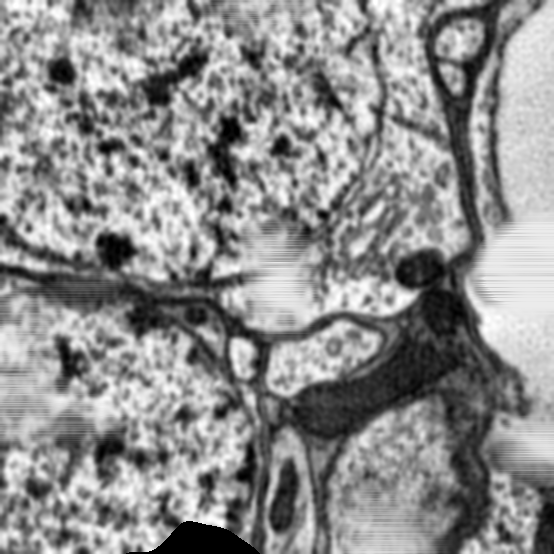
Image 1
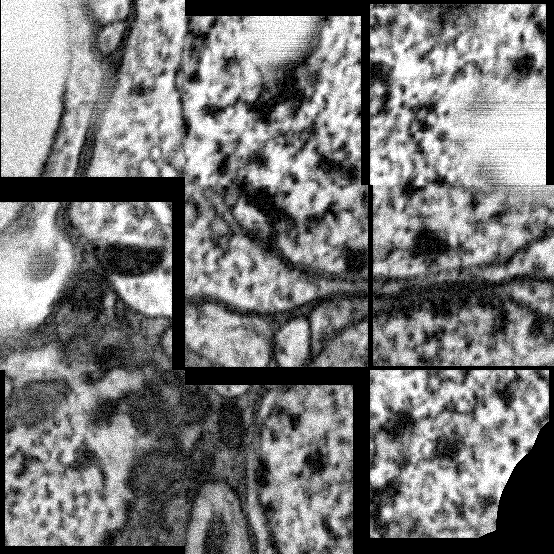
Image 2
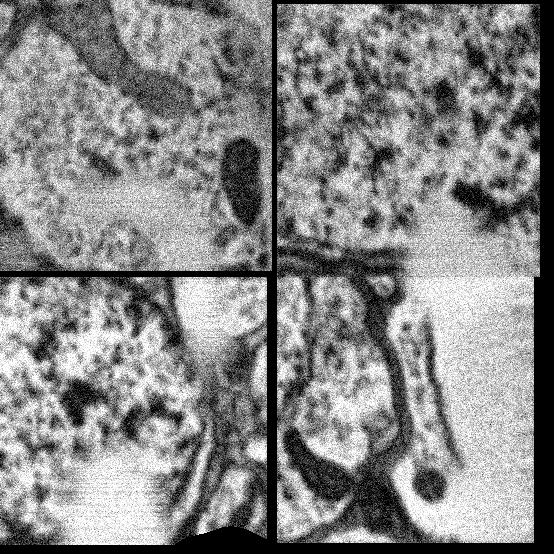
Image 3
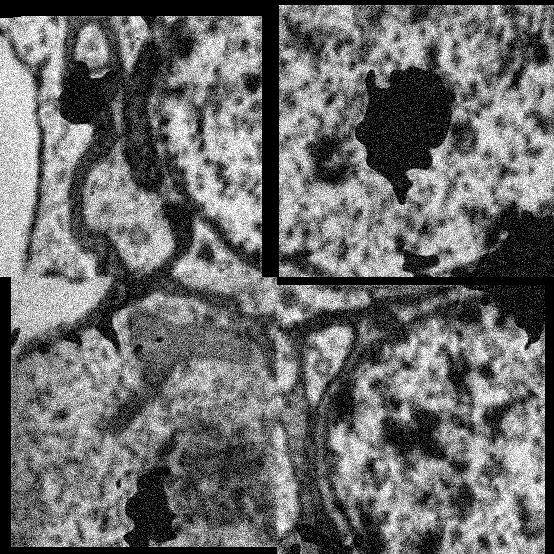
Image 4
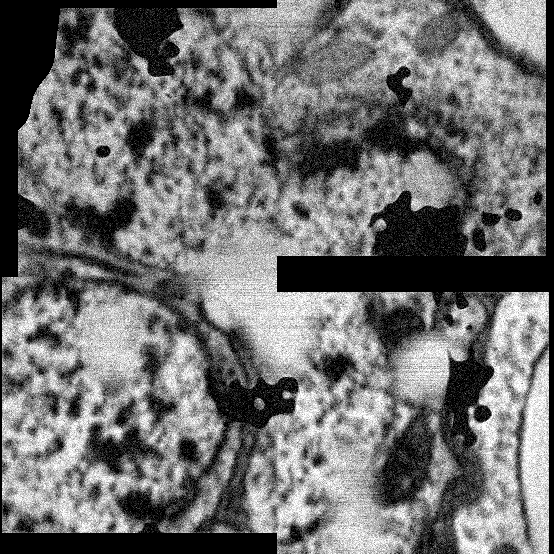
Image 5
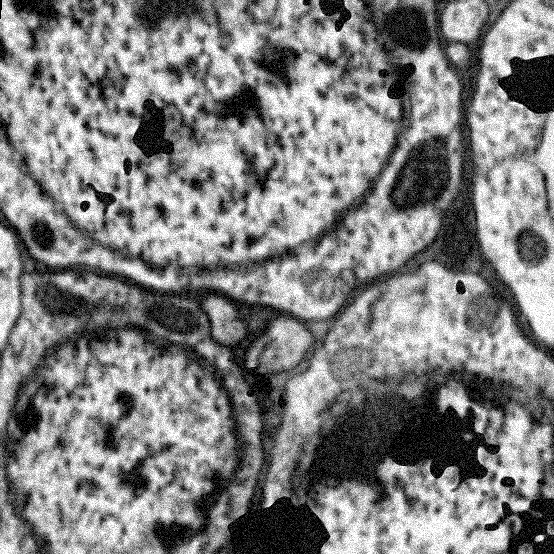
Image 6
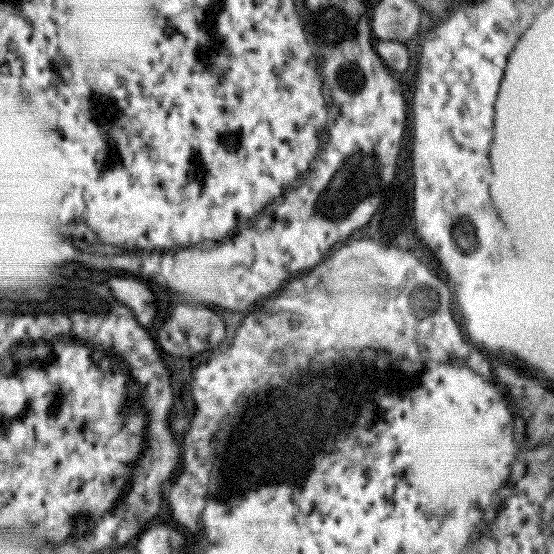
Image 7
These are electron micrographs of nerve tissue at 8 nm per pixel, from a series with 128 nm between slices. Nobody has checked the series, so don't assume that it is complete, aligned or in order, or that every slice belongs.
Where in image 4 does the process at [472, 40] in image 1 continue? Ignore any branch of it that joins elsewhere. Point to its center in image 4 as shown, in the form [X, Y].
[92, 49]

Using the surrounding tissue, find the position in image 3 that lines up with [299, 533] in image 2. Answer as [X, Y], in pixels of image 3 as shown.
[167, 472]

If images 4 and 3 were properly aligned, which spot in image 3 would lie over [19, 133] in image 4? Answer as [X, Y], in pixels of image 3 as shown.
[443, 320]

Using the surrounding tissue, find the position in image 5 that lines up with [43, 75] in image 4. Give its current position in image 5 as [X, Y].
[523, 358]

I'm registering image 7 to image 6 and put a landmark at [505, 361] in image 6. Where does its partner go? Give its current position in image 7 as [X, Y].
[440, 360]

